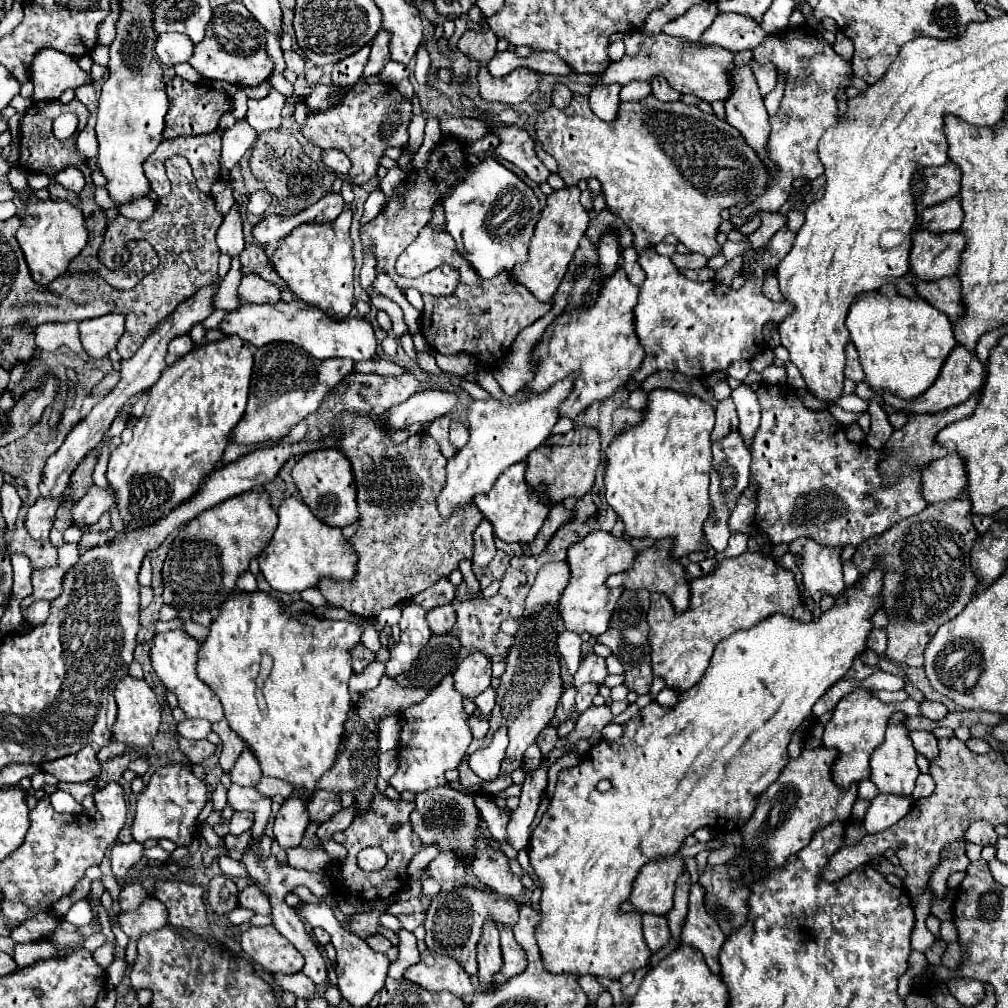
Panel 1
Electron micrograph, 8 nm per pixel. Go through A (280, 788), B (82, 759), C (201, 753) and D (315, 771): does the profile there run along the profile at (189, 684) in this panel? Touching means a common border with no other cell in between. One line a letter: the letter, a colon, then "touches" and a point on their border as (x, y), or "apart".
A: apart
B: apart
C: apart
D: touches (206, 683)

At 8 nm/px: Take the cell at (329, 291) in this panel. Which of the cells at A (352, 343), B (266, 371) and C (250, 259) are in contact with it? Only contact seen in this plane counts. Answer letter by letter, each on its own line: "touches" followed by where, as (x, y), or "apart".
A: touches (321, 310)
B: apart
C: touches (278, 273)

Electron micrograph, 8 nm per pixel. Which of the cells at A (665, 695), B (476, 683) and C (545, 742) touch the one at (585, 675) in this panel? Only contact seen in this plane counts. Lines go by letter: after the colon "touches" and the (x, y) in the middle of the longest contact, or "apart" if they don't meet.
A: apart
B: apart
C: apart

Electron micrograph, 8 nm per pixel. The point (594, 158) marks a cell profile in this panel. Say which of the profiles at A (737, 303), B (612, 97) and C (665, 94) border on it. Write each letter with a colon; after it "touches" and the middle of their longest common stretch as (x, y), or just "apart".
A: touches (645, 248)
B: touches (598, 116)
C: touches (664, 100)

